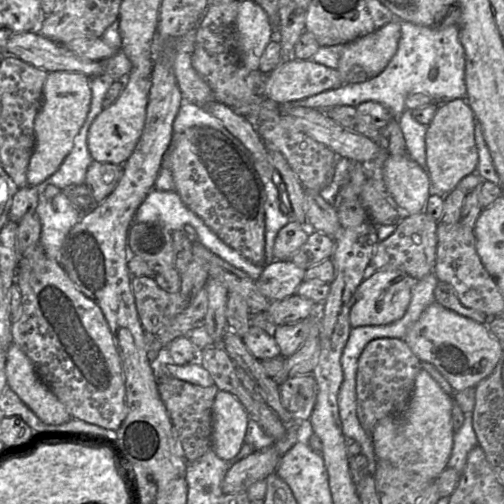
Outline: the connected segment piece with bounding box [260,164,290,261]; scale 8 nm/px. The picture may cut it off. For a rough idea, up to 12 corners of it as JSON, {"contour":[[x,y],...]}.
{"contour":[[261,164],[265,186],[265,254],[272,260],[278,232],[290,222],[280,208],[271,170]]}

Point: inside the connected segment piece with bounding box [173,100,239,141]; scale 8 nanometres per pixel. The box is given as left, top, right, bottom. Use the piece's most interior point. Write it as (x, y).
(189, 115)

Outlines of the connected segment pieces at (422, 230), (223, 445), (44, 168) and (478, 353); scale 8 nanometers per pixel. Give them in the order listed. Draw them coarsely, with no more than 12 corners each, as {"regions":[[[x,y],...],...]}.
{"regions":[[[424,211],[377,243],[375,270],[433,271],[437,221]],[[231,393],[212,406],[211,448],[230,461],[245,443],[250,415]],[[48,72],[27,181],[71,151],[90,109],[90,79]],[[437,301],[404,340],[455,392],[503,350],[486,324]]]}

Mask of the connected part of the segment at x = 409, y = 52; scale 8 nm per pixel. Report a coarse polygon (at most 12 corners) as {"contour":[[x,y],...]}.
{"contour":[[400,21],[381,73],[280,105],[375,101],[398,119],[406,98],[466,100],[459,26]]}

